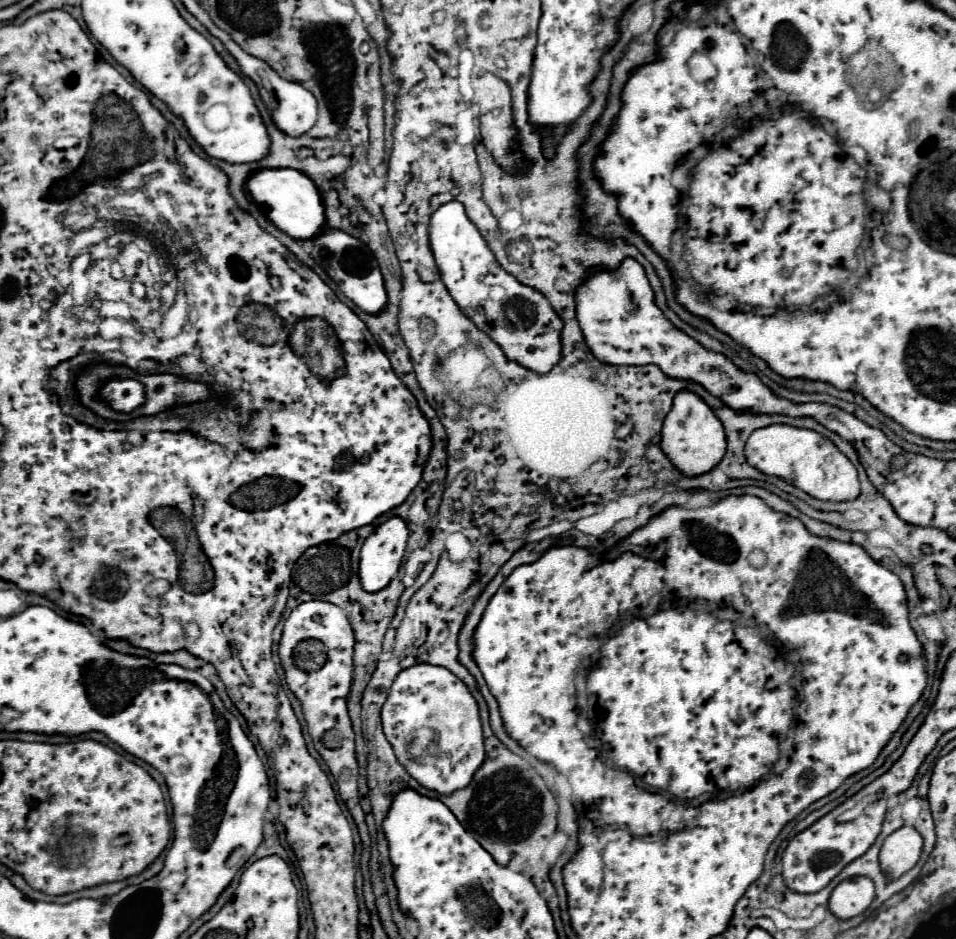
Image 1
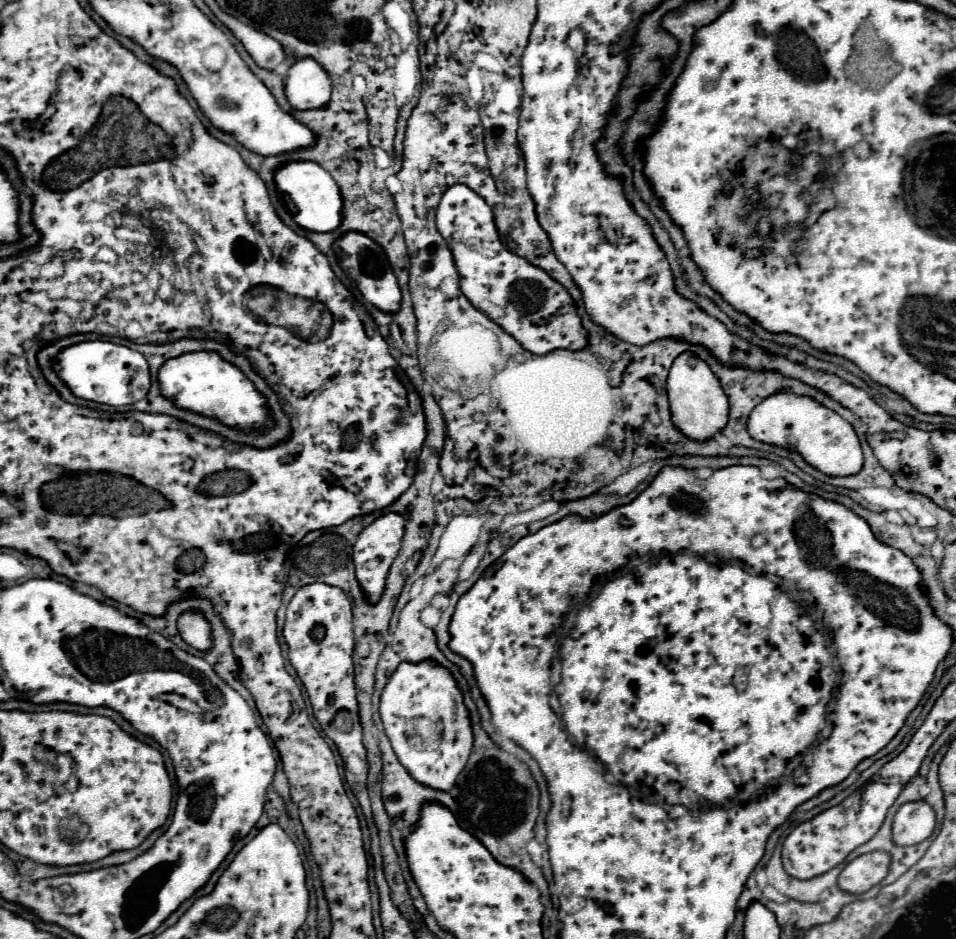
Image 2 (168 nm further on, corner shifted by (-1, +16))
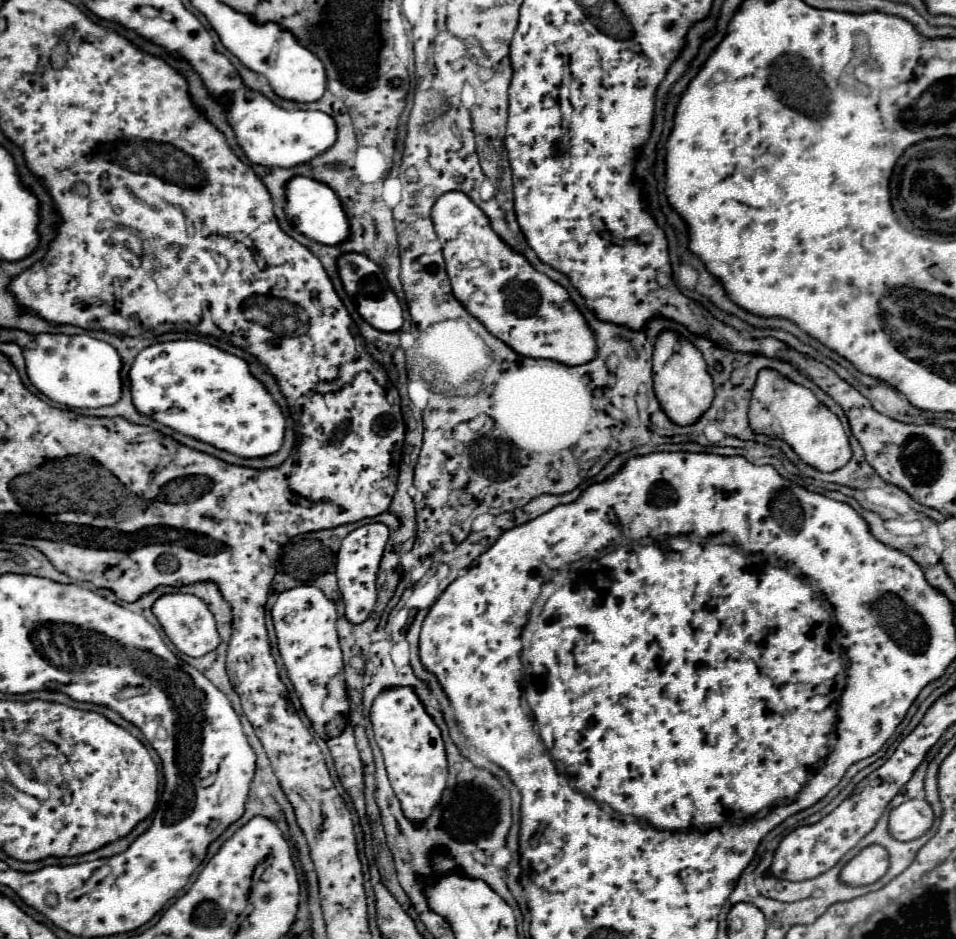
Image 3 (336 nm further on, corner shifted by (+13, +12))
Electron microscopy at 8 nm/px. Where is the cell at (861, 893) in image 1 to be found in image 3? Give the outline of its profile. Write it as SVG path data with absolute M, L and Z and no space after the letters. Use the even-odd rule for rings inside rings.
M868 846L856 854L840 872L840 880L850 886L866 886L880 880L888 870L888 852L882 846Z

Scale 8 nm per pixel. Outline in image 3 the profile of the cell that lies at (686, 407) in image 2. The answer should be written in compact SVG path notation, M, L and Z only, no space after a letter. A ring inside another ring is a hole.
M662 332L654 344L654 392L666 416L678 426L696 424L714 400L712 378L702 354L674 332Z

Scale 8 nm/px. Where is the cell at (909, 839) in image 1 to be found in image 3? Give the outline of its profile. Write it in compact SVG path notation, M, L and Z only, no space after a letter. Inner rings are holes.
M912 798L902 802L898 808L890 812L888 828L890 836L900 842L916 840L930 830L934 822L934 812L924 798Z

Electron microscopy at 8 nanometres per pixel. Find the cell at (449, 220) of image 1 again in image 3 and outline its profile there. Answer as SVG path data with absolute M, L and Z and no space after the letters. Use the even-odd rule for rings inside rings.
M464 192L442 194L432 208L432 222L434 222L434 232L442 244L446 272L448 272L456 300L476 320L480 320L490 334L500 338L518 356L524 356L524 358L548 358L568 366L584 364L594 358L596 354L594 334L588 328L584 316L572 304L568 292L560 284L550 280L548 276L536 272L522 254L506 246L490 228L486 214Z

